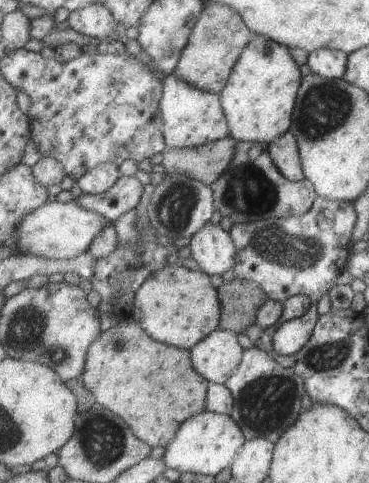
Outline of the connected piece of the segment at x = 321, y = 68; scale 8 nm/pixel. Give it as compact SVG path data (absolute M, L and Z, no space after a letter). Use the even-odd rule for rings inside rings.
M320 48L309 52L306 63L314 74L326 79L342 79L349 64L349 53L344 50Z

